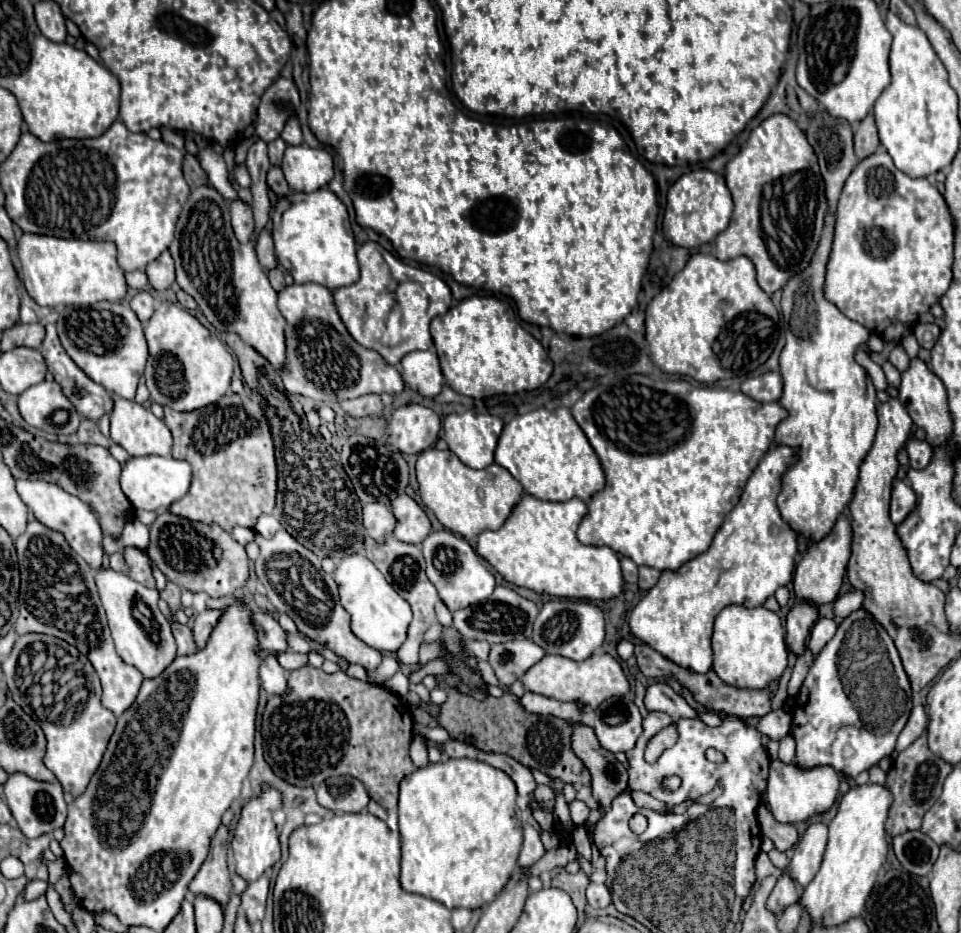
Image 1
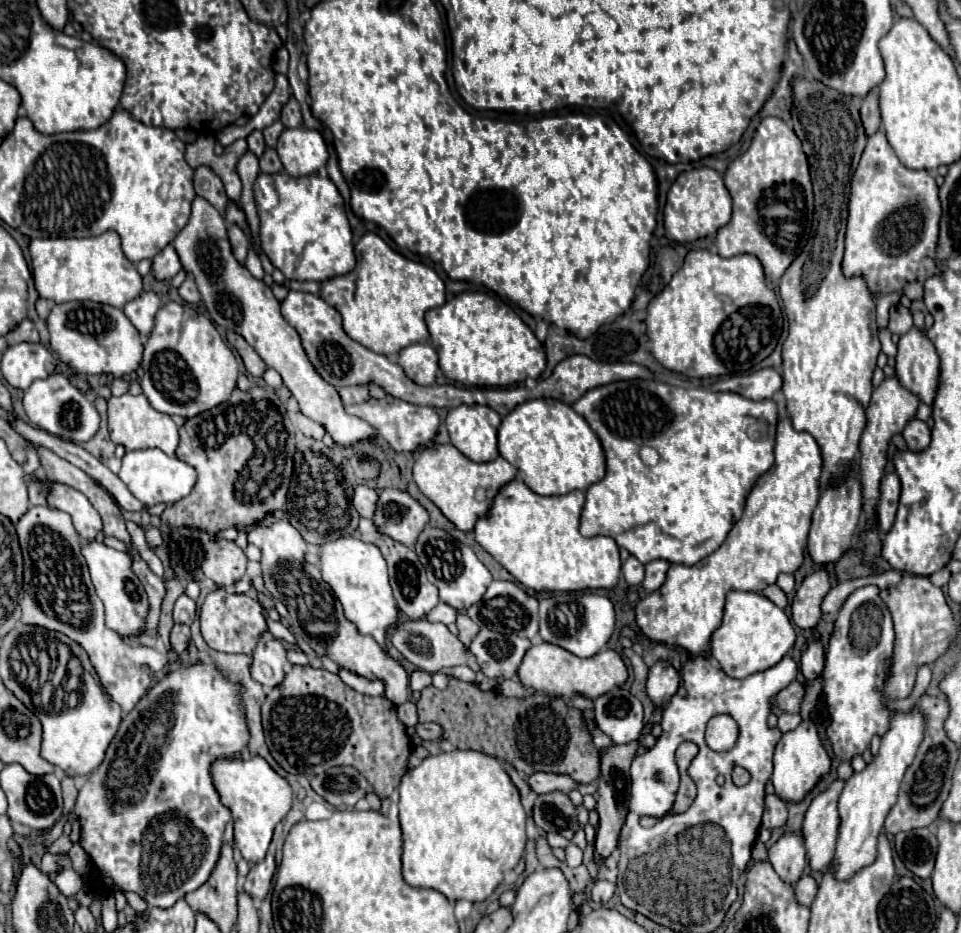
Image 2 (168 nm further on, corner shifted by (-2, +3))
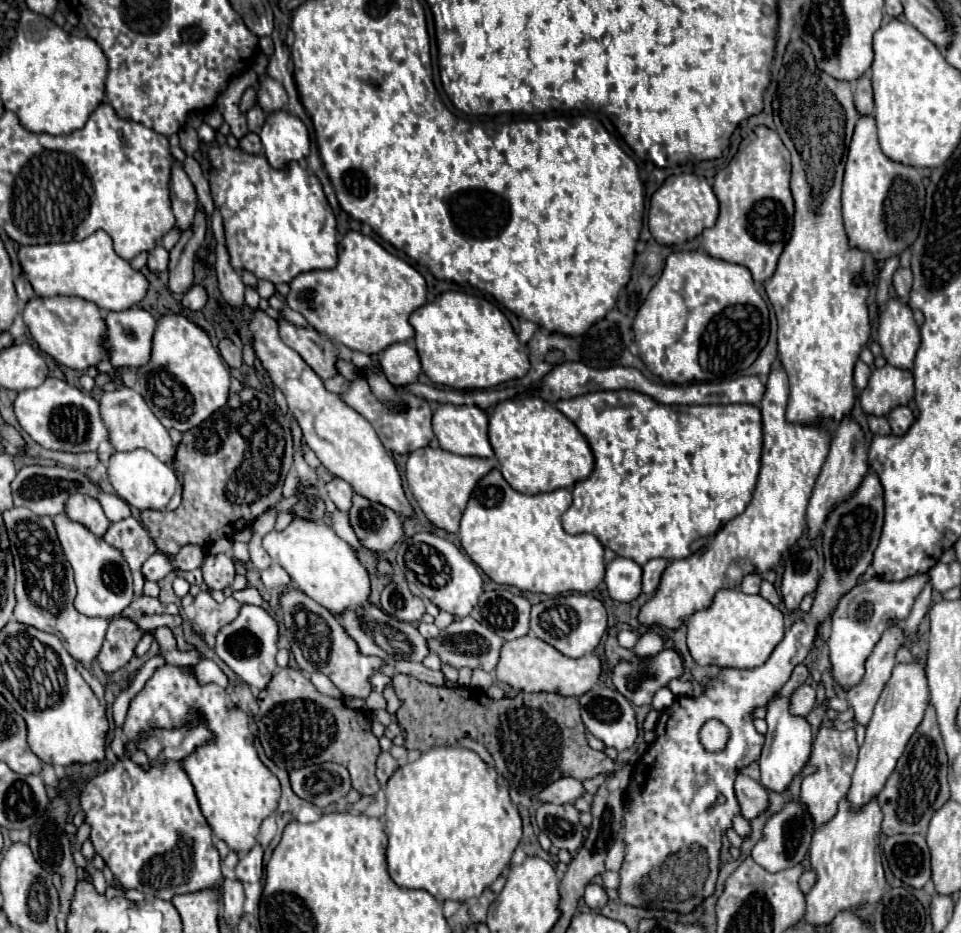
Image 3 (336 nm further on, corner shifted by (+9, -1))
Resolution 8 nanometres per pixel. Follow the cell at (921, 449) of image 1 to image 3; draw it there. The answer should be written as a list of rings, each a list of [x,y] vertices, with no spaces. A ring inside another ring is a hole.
[[[907,406],[895,408],[887,418],[889,418],[891,430],[893,430],[895,436],[903,436],[913,426],[913,422],[915,422],[915,416],[913,416],[913,412]]]

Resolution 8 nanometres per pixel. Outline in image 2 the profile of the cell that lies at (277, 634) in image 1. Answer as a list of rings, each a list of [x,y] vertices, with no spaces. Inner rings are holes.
[[[224,588],[210,592],[200,610],[202,636],[206,644],[218,652],[240,652],[250,654],[260,638],[260,632],[266,630],[266,618],[262,614],[262,606],[258,600],[246,594],[230,594]]]

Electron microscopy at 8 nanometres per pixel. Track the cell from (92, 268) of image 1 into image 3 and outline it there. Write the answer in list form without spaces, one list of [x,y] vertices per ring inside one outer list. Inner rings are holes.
[[[97,230],[85,240],[73,240],[65,244],[43,244],[43,246],[21,246],[19,262],[25,280],[33,286],[41,298],[53,296],[75,296],[95,302],[101,310],[121,312],[139,304],[147,292],[147,280],[141,272],[133,270],[127,260],[119,258],[113,250],[111,236]]]

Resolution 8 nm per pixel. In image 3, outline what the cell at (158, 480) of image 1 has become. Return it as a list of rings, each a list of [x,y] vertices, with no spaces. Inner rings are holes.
[[[131,450],[131,452],[115,452],[109,460],[109,482],[115,488],[117,496],[123,498],[129,506],[139,510],[165,510],[169,500],[177,490],[175,472],[161,460],[157,460],[149,450]]]

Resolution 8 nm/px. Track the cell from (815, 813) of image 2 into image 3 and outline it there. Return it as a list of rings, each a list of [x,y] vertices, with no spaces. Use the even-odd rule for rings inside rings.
[[[821,726],[811,754],[811,762],[817,766],[817,772],[813,776],[805,776],[801,784],[801,804],[809,808],[809,816],[813,816],[815,828],[827,824],[837,814],[837,804],[841,802],[851,784],[851,774],[857,762],[857,750],[859,746],[855,742],[855,730],[837,730],[833,726]]]

